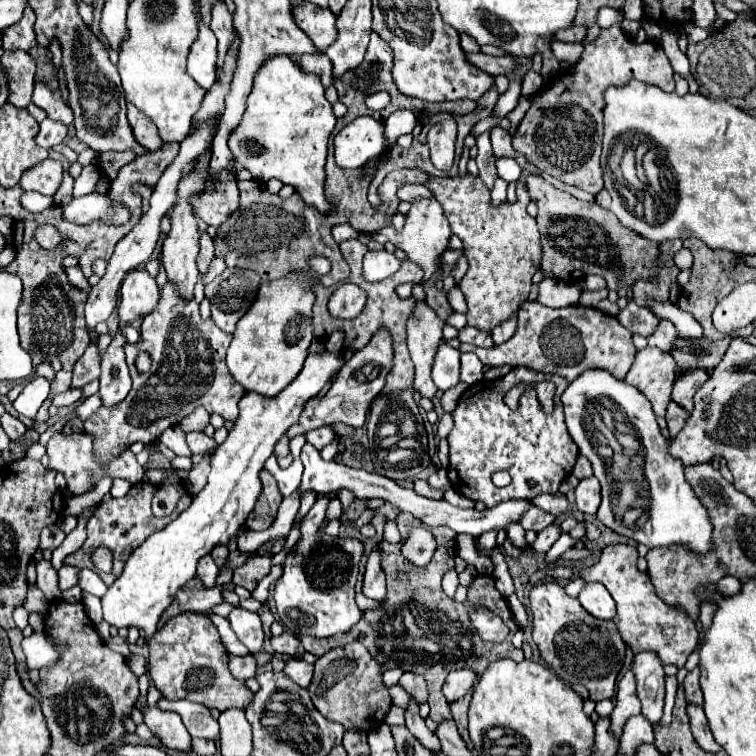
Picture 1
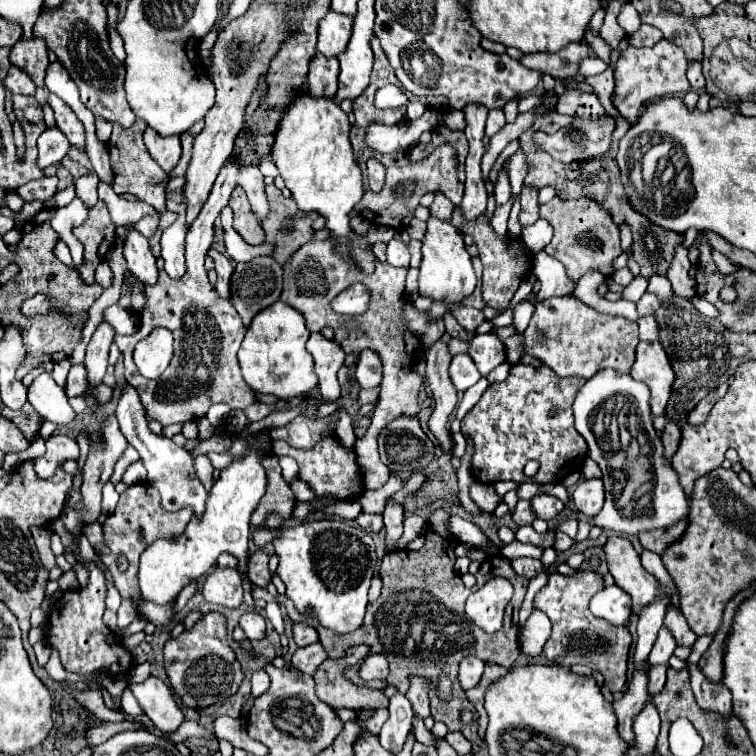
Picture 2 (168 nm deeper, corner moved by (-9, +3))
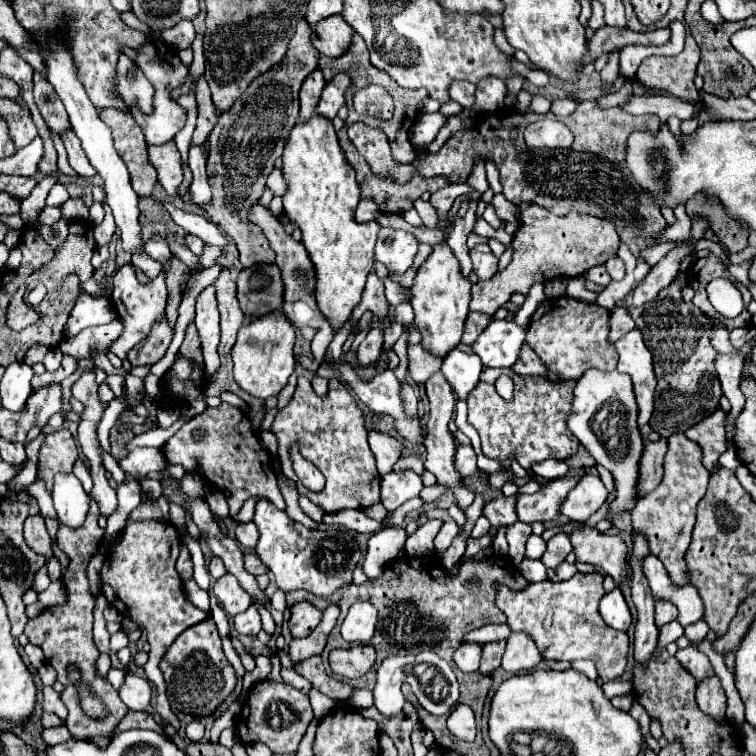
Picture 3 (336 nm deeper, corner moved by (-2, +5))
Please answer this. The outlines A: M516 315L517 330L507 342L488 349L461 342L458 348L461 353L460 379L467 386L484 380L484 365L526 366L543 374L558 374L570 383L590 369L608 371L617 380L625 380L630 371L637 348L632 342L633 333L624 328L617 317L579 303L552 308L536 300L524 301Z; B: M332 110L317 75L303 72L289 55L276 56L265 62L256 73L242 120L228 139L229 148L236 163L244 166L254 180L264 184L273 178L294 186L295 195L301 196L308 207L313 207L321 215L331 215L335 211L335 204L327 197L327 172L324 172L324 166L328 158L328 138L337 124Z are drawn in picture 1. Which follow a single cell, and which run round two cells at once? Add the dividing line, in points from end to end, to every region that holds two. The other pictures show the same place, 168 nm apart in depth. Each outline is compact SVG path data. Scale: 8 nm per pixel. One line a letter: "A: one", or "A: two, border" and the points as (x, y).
A: two, border (461, 353), (463, 351), (473, 351), (485, 364)
B: one

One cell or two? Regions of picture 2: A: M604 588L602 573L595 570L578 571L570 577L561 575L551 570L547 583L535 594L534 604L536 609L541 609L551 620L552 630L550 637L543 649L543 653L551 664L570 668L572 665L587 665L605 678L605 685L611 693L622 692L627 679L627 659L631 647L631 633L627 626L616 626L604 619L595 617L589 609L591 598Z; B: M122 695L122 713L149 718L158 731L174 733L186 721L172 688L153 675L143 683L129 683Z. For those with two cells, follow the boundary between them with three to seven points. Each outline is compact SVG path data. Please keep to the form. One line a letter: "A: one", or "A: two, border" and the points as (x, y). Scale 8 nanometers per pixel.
A: one
B: two, border (129, 688), (137, 702), (145, 716)

